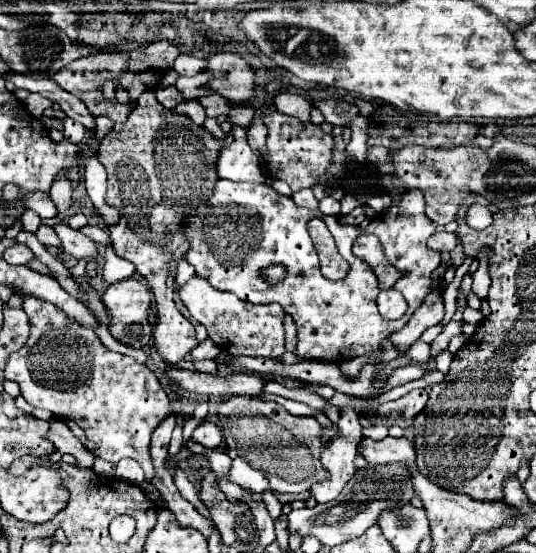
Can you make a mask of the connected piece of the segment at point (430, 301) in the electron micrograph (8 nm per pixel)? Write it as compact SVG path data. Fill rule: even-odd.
M432 290L426 296L424 304L408 320L408 324L404 326L404 332L392 334L390 340L404 354L408 350L408 346L412 346L422 336L422 332L426 328L440 324L442 318L444 318L444 298L442 298L442 290Z

